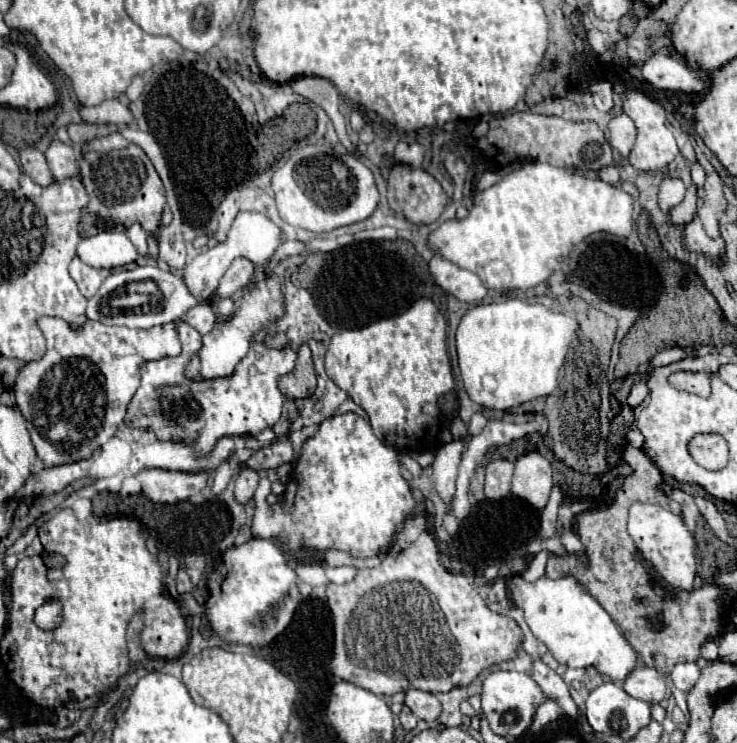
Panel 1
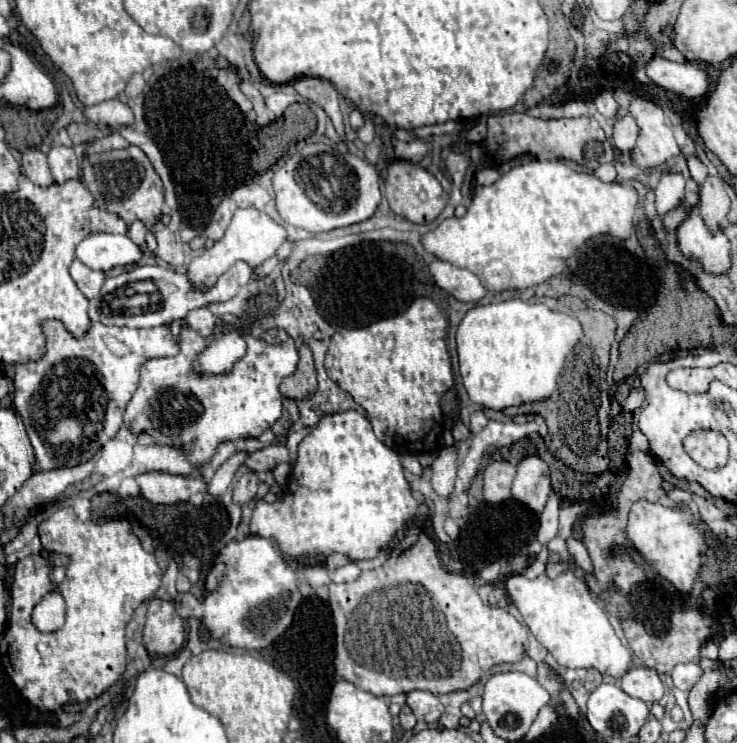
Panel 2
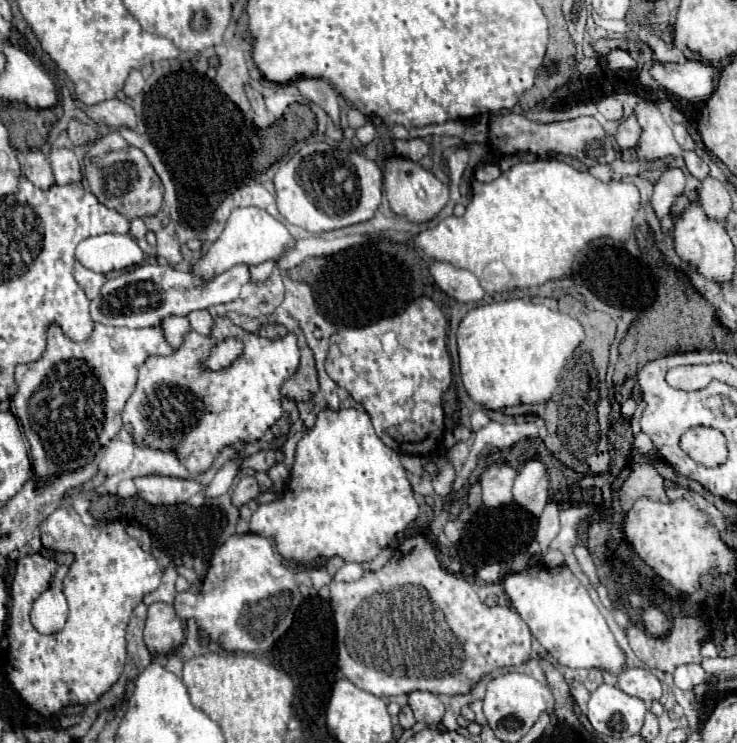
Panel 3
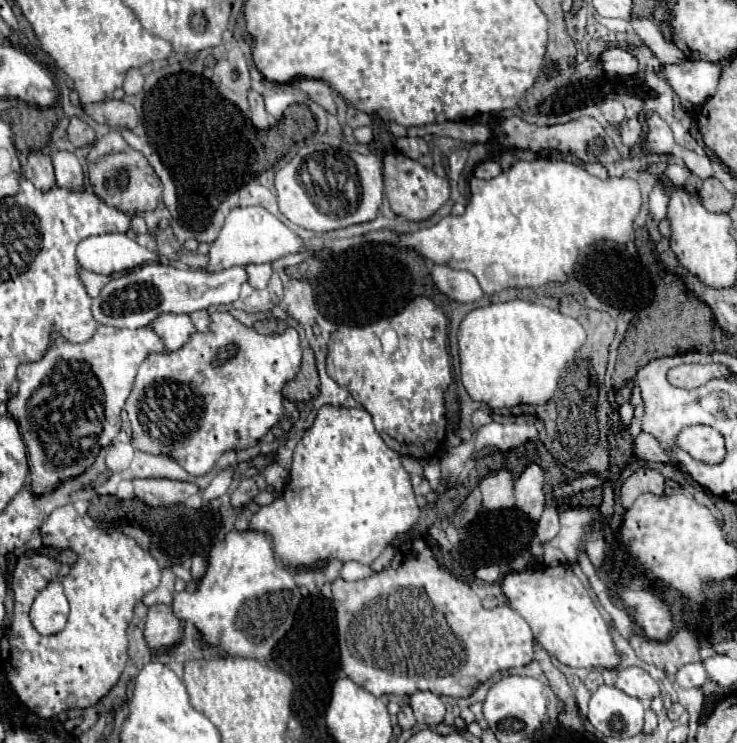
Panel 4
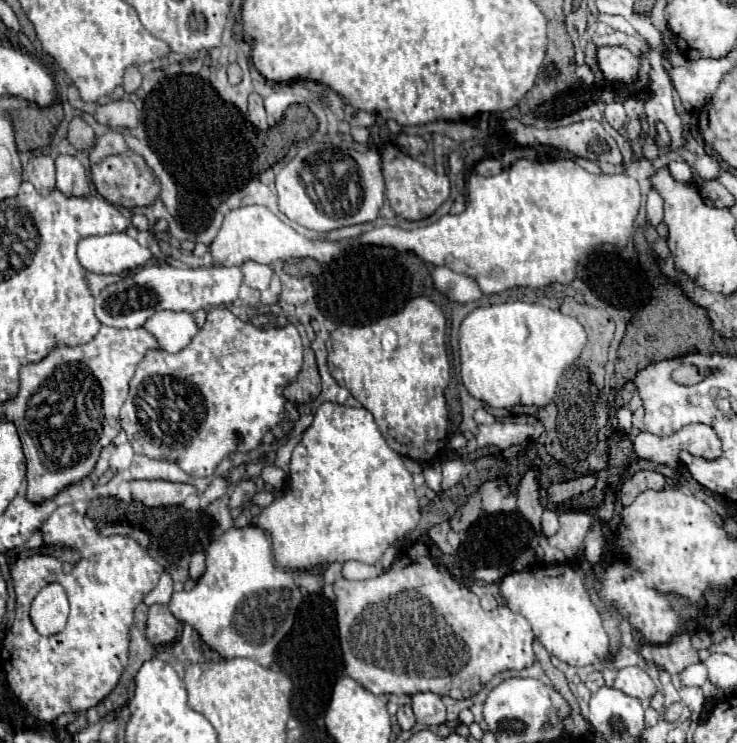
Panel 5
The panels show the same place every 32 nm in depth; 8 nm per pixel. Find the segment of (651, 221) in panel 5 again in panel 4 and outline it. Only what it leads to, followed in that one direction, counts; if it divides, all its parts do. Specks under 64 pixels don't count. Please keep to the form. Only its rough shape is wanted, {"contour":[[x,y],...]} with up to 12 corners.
{"contour":[[654,186],[648,210],[654,222],[664,220],[668,196]]}

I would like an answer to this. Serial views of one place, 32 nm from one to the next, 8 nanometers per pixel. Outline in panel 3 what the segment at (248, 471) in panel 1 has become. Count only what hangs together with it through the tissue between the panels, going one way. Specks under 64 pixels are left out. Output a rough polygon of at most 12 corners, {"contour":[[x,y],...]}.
{"contour":[[242,476],[232,492],[232,504],[242,506],[260,494],[254,476]]}

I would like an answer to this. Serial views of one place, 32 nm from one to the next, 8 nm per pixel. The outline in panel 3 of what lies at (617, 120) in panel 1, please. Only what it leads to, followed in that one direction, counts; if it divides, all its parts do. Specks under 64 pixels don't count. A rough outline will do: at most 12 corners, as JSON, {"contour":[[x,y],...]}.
{"contour":[[634,116],[620,122],[616,140],[630,150],[640,138]]}

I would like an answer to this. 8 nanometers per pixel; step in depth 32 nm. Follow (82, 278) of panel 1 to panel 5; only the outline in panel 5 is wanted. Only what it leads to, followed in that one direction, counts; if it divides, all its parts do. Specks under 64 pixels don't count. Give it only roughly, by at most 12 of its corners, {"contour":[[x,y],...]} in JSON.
{"contour":[[88,274],[94,296],[98,296],[106,286],[110,286],[120,276]]}

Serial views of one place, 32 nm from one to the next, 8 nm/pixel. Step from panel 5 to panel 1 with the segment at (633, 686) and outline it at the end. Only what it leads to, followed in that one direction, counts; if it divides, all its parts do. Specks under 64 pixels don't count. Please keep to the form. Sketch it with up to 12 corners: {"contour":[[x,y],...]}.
{"contour":[[634,668],[622,688],[648,704],[666,698],[666,680],[656,668]]}

